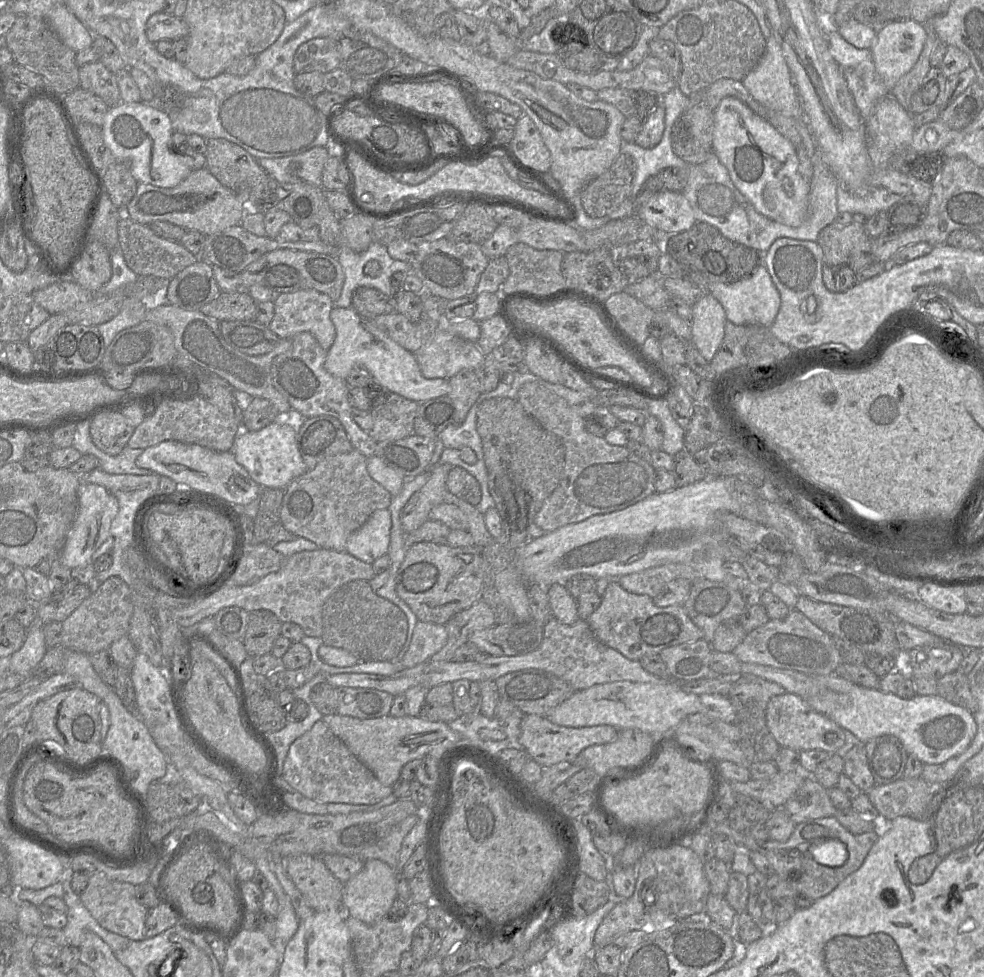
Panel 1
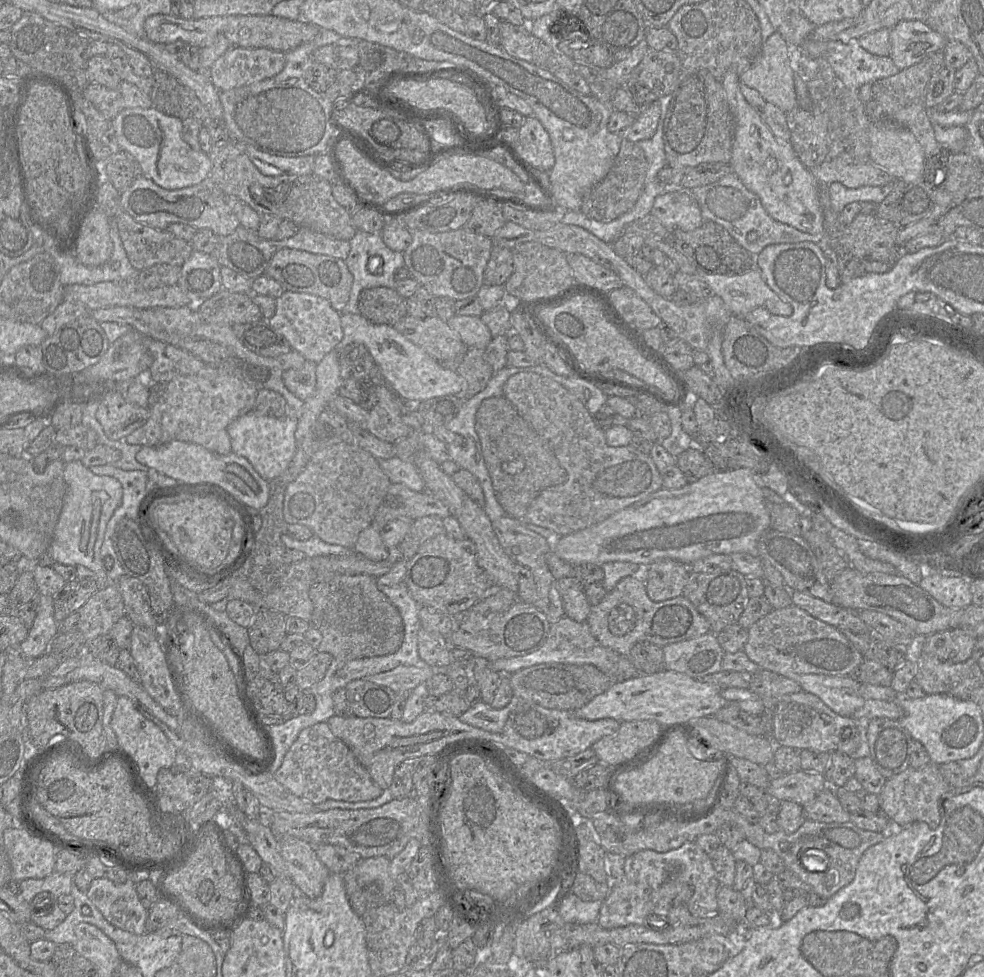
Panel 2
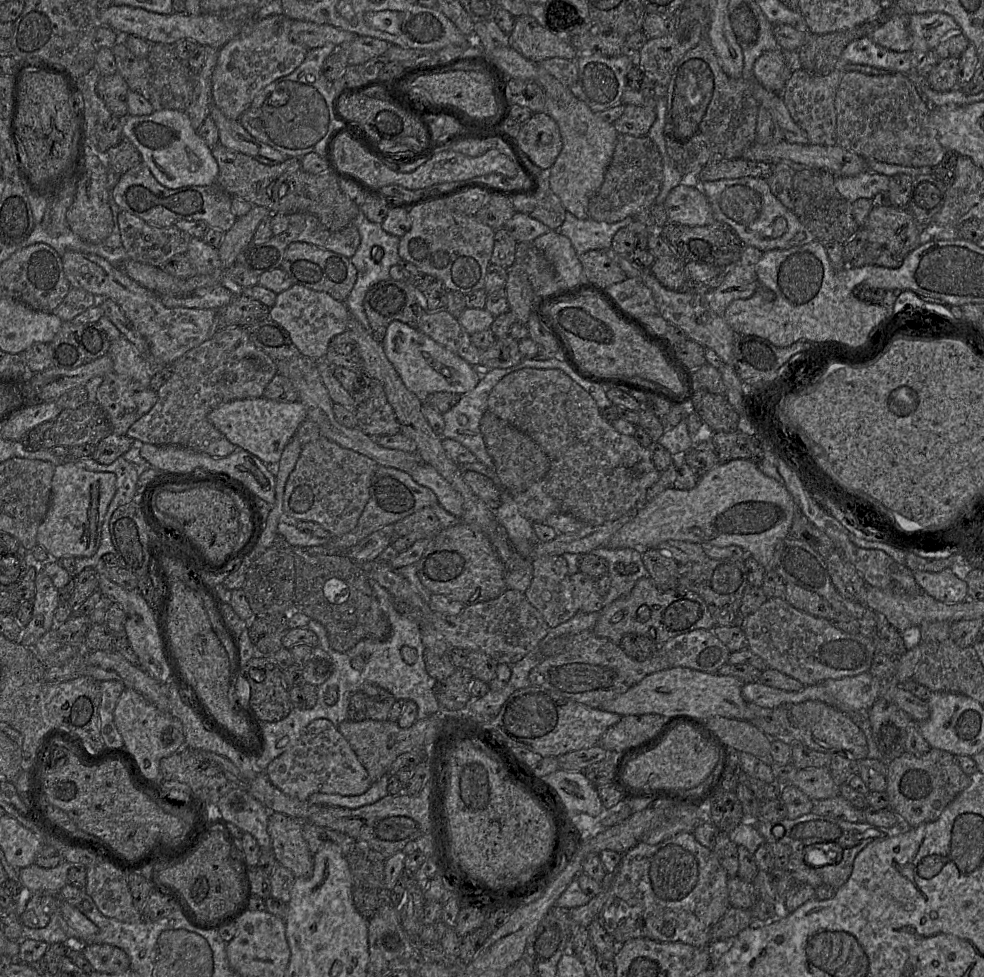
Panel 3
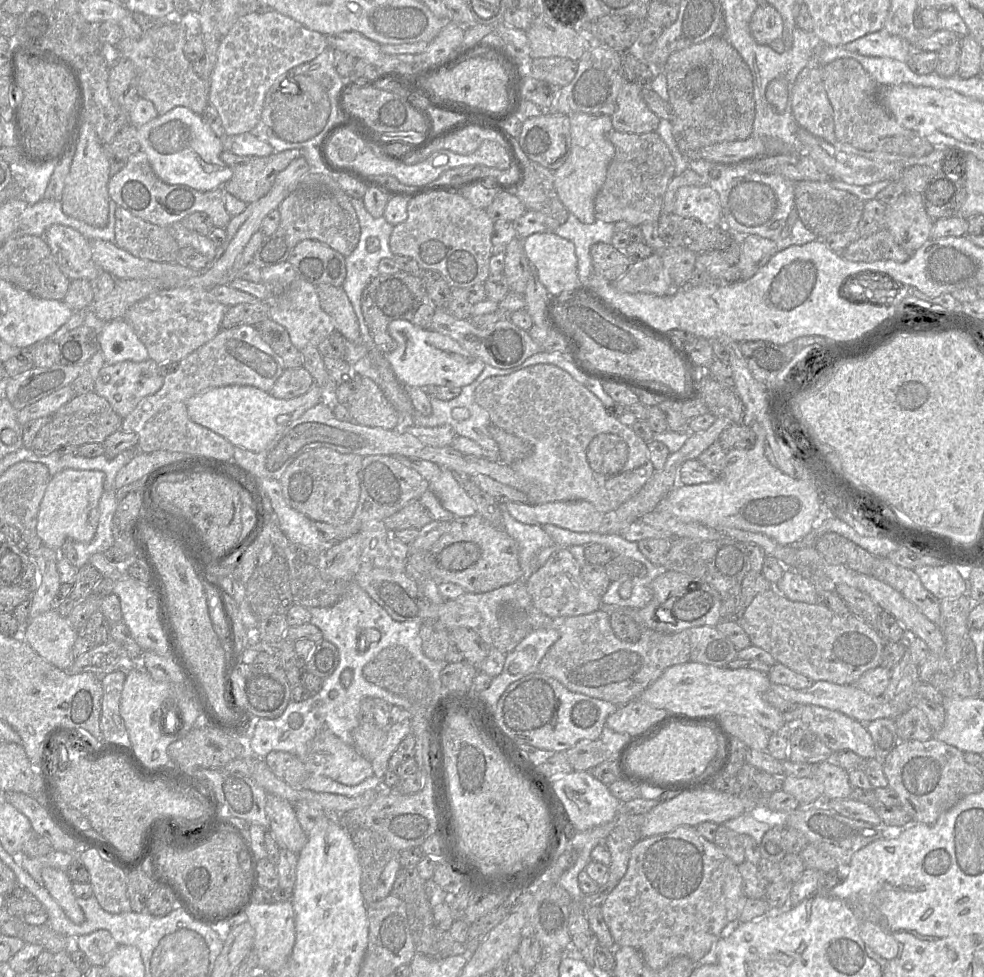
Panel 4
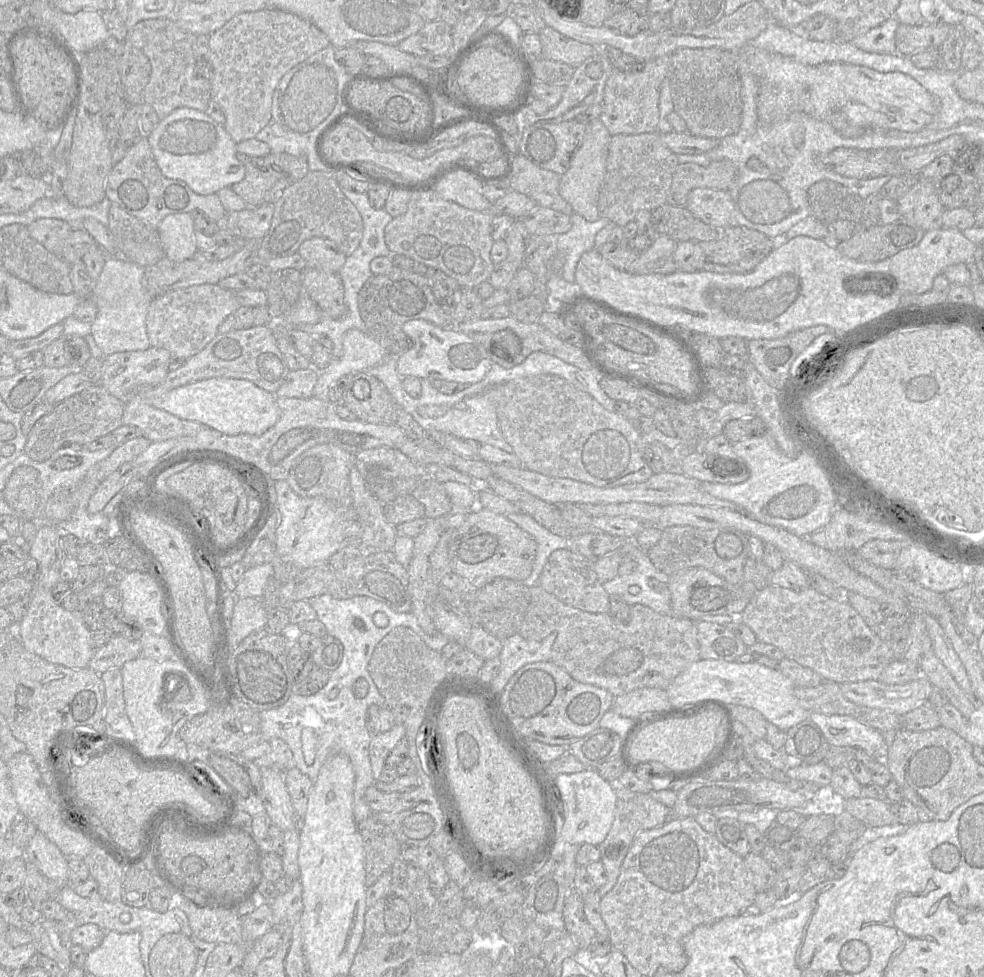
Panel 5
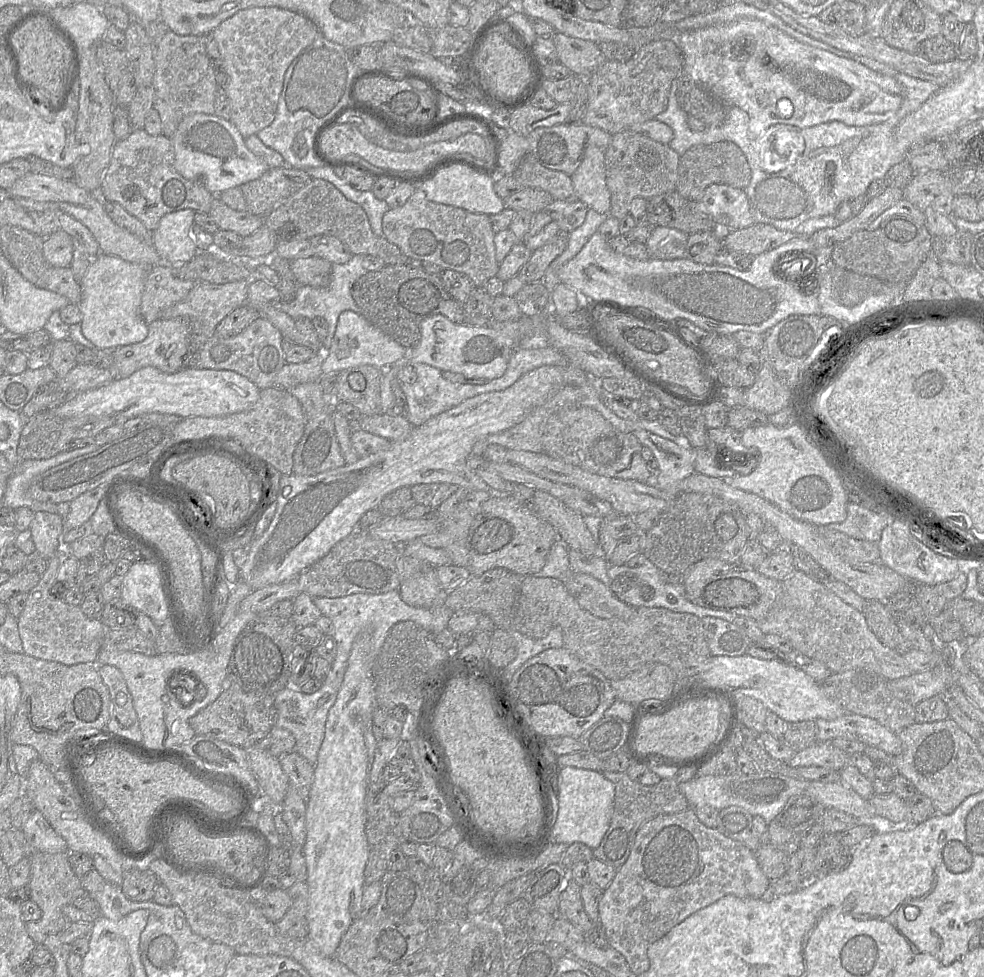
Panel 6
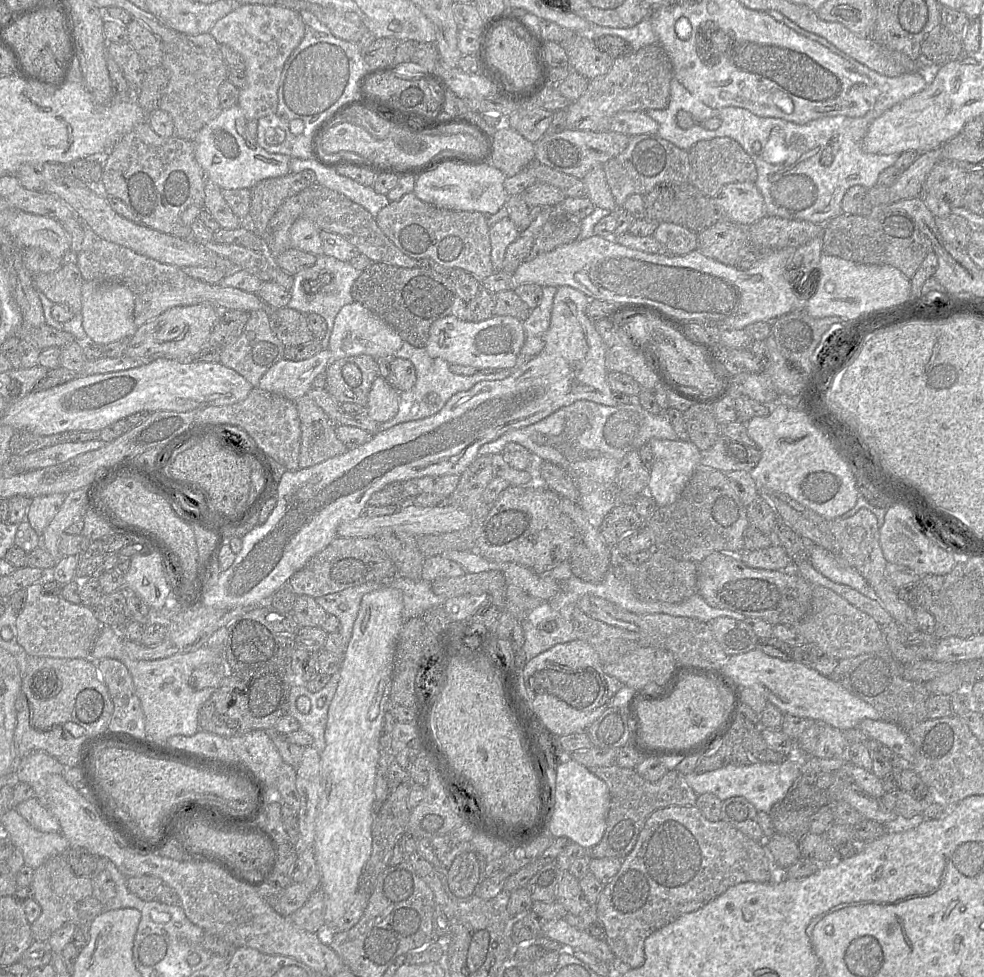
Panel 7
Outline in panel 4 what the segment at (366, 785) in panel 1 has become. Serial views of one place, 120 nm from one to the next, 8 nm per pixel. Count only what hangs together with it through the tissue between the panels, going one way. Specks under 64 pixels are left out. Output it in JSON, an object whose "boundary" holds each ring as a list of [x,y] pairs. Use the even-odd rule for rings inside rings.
{"boundary":[[[328,727],[318,730],[309,742],[304,757],[296,757],[283,751],[271,751],[265,762],[279,779],[294,789],[304,789],[301,784],[310,776],[325,776],[346,786],[355,786],[373,775],[371,762],[362,757],[353,746],[346,745]]]}

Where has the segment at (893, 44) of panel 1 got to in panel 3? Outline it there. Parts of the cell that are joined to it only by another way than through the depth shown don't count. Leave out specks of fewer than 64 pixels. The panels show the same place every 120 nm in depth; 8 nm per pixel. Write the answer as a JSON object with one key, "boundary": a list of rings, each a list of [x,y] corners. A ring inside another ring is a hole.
{"boundary":[[[943,12],[911,14],[909,31],[912,37],[911,52],[916,58],[935,50],[948,35],[960,32],[953,17]]]}

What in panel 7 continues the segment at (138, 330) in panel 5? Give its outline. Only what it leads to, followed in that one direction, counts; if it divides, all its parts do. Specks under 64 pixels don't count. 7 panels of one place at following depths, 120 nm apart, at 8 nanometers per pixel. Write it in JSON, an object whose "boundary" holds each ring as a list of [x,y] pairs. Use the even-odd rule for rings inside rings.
{"boundary":[[[84,281],[80,313],[87,336],[97,344],[106,345],[123,338],[131,338],[138,328],[134,322],[134,295],[128,287],[120,283]]]}

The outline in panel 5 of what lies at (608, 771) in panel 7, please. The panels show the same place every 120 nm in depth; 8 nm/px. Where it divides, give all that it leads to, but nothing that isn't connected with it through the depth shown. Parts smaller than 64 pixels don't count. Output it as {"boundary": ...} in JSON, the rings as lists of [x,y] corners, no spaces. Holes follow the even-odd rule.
{"boundary":[[[618,779],[609,782],[613,785],[616,791],[617,804],[611,829],[605,840],[598,845],[601,854],[600,861],[603,863],[607,874],[606,884],[597,889],[600,897],[603,897],[615,886],[622,863],[636,834],[642,830],[659,827],[671,817],[671,808],[658,802],[650,794],[629,791],[620,784]]]}

